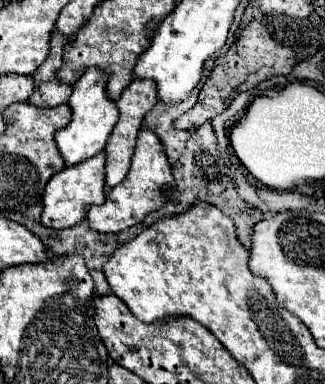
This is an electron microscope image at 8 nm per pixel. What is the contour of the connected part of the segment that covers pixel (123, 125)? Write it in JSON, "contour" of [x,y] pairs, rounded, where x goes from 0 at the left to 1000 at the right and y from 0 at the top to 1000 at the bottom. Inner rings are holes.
{"contour":[[[412,208],[363,255],[357,276],[369,292],[369,307],[345,339],[345,354],[326,375],[326,484],[351,490],[351,479],[369,479],[382,469],[382,458],[400,443],[400,422],[406,422],[406,401],[412,401],[412,380],[418,380],[418,354],[431,344],[443,297],[486,266],[480,245],[474,245],[474,214],[425,214]]]}

